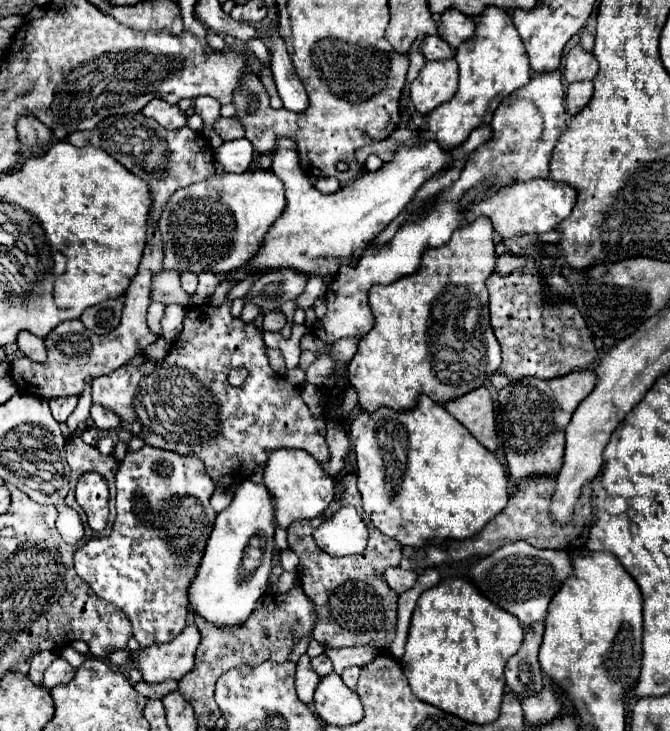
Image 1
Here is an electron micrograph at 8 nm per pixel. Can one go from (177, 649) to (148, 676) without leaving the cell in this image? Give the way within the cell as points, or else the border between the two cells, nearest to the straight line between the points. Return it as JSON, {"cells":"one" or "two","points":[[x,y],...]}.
{"cells":"one","points":[[154,674]]}

